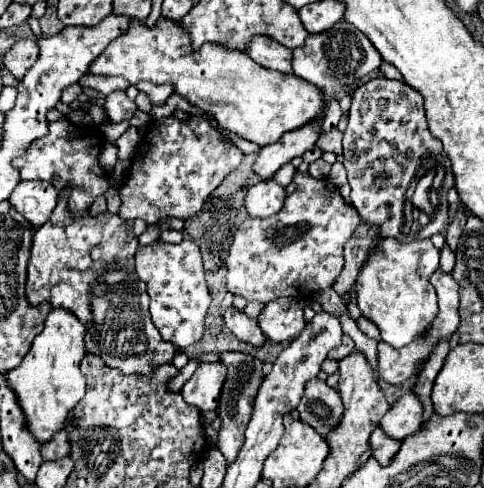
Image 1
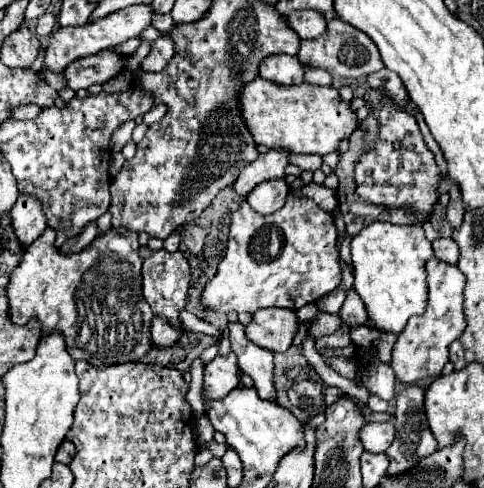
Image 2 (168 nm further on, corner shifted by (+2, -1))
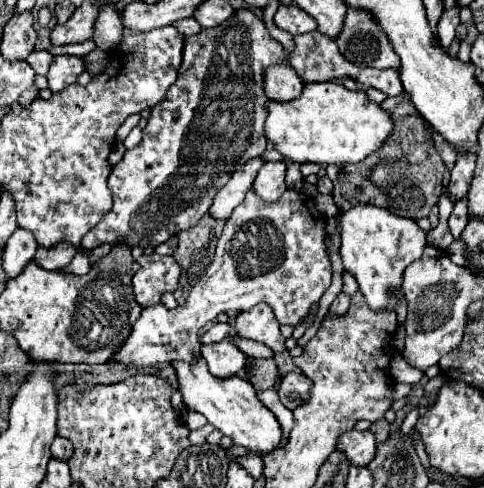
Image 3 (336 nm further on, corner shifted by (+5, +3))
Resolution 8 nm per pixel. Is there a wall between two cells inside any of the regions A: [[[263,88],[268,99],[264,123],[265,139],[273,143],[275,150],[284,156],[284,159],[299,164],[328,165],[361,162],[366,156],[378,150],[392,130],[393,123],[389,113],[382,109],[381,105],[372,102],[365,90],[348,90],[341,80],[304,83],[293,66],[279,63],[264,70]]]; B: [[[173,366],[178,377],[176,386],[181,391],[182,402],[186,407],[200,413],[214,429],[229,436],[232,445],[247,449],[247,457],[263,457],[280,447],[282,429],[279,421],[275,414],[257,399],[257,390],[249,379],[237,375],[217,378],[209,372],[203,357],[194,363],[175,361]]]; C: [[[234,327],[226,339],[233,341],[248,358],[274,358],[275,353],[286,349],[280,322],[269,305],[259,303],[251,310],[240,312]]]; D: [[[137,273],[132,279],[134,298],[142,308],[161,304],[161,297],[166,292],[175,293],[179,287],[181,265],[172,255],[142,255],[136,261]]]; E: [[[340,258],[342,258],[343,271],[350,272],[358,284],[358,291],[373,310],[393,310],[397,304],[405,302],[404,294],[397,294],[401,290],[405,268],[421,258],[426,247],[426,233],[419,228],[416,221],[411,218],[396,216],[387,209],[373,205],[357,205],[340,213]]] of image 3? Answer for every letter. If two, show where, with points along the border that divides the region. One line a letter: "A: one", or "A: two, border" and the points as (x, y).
A: two, border (304, 83), (299, 95), (291, 100), (268, 100)
B: one
C: two, border (233, 333), (235, 332), (245, 338), (248, 337), (264, 343), (274, 353)
D: one
E: one

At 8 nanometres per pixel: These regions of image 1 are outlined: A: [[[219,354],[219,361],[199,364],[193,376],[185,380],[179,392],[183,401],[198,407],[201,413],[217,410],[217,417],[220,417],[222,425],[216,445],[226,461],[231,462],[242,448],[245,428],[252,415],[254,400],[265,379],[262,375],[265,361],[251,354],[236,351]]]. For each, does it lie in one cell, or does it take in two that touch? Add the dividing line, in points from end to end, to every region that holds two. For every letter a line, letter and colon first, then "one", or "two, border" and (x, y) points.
A: two, border (219, 359), (225, 367), (226, 373), (220, 389), (217, 409)

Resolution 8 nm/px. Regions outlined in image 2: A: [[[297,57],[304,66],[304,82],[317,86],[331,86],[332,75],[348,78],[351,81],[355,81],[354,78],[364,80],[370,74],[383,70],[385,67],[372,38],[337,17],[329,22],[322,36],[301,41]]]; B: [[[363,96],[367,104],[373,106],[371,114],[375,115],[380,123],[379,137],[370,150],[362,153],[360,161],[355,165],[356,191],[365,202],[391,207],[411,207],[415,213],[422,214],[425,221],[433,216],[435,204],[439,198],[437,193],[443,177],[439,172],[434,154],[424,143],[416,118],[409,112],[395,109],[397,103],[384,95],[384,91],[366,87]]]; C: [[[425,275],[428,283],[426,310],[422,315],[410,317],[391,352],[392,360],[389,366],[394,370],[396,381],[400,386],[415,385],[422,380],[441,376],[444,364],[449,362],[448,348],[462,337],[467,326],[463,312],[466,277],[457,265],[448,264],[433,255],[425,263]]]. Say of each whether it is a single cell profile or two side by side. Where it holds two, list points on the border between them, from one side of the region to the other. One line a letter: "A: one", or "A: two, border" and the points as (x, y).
A: two, border (304, 66), (306, 64), (316, 66), (333, 74)
B: one
C: one

